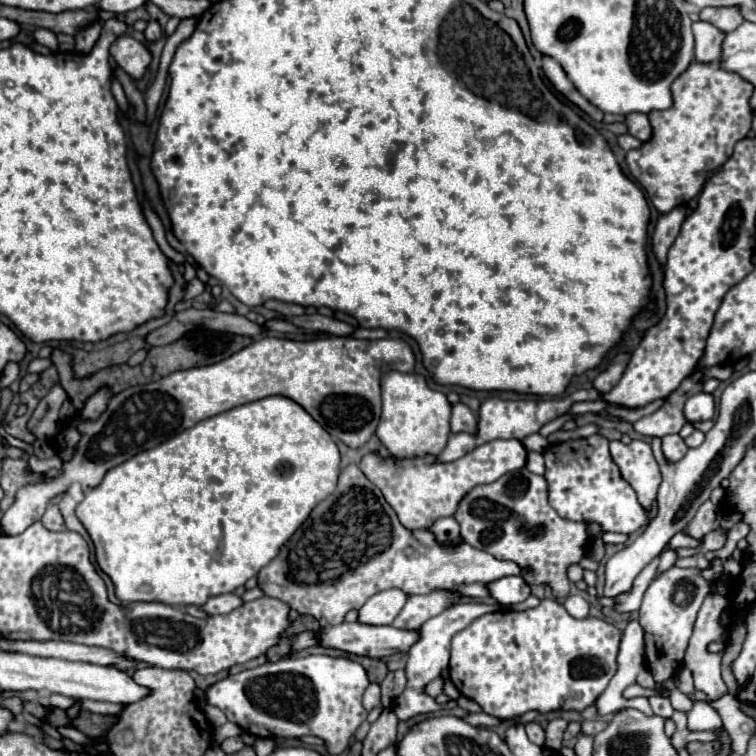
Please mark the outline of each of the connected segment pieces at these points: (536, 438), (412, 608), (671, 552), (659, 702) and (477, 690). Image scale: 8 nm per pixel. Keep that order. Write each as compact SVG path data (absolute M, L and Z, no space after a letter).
M535 433L535 435L525 437L523 445L525 445L527 451L545 451L549 447L549 441L545 437L541 437L539 433Z
M437 589L427 595L409 595L405 607L397 615L393 627L397 629L419 629L427 619L439 615L443 609L449 609L451 605L459 603L463 599L457 591L445 591Z
M667 549L667 551L663 551L663 553L661 553L661 563L659 563L657 573L663 573L663 571L667 571L669 567L673 567L677 559L679 559L679 555L677 555L675 549Z
M651 697L651 707L653 707L653 713L655 715L661 715L661 717L671 717L673 715L673 707L671 707L671 701L667 697Z
M543 599L539 607L535 609L527 609L527 611L497 611L497 613L487 613L483 617L477 617L471 625L467 625L463 631L459 631L453 641L451 641L451 663L449 663L449 679L453 681L453 685L459 689L459 693L467 699L473 699L485 713L509 721L515 719L527 711L537 711L537 713L551 713L551 711L577 711L581 713L583 709L587 709L589 705L593 705L599 695L605 691L605 687L609 685L611 677L617 671L617 651L619 651L619 643L621 643L621 631L613 625L603 621L601 617L585 617L585 619L573 619L565 607L557 601L557 599Z

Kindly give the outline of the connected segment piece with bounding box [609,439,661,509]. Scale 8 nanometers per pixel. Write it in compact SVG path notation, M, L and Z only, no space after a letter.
M639 439L631 441L629 445L621 441L609 441L609 451L621 471L621 477L637 493L639 503L645 509L651 509L661 485L659 465L651 453L651 445Z

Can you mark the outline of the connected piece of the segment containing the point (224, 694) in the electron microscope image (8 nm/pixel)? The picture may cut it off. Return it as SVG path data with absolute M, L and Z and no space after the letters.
M283 657L277 663L265 663L219 679L209 689L209 703L255 737L297 739L317 735L327 743L329 753L339 755L347 749L355 729L367 719L361 705L367 687L367 671L347 657Z

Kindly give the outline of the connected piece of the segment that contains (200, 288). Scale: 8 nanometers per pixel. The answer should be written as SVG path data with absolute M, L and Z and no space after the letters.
M197 277L189 282L183 301L191 300L204 292L206 286Z

